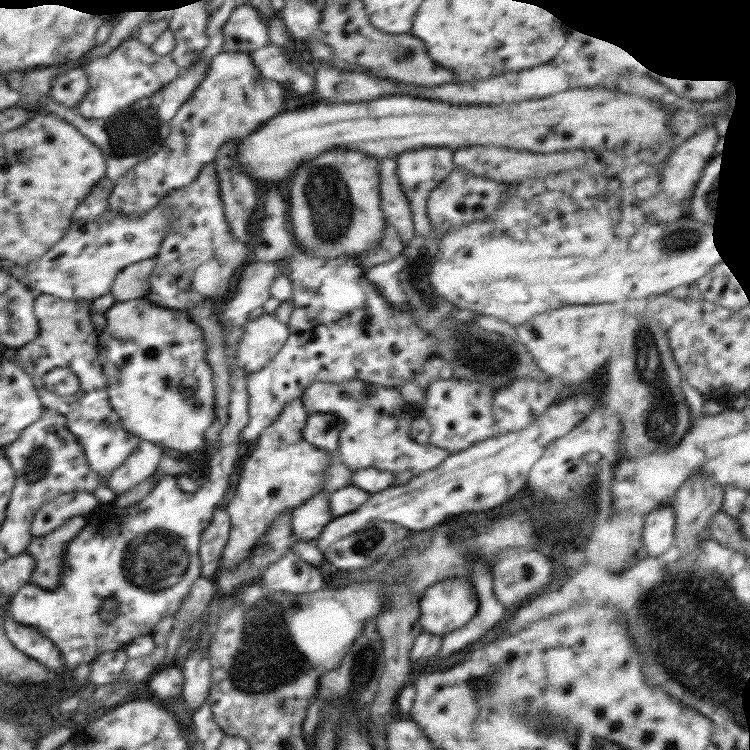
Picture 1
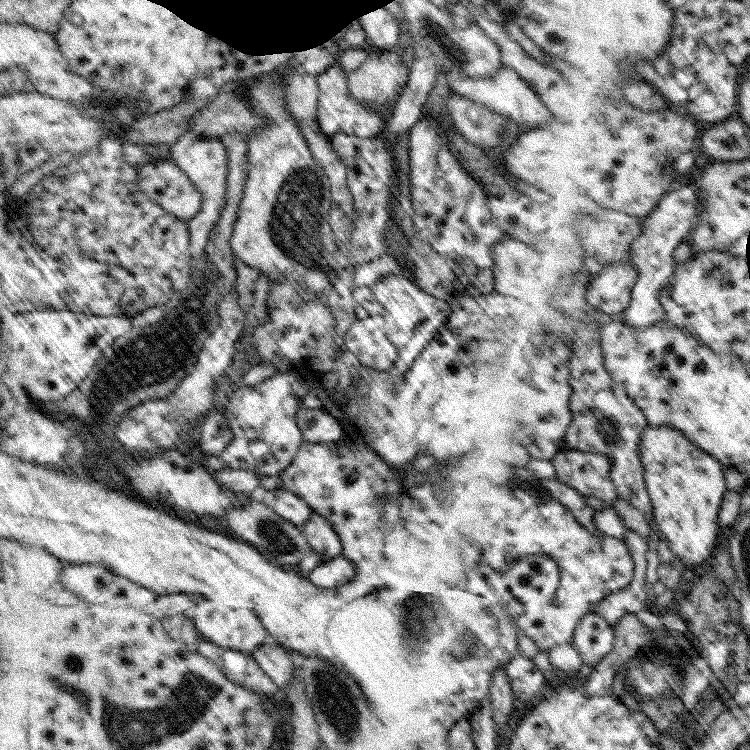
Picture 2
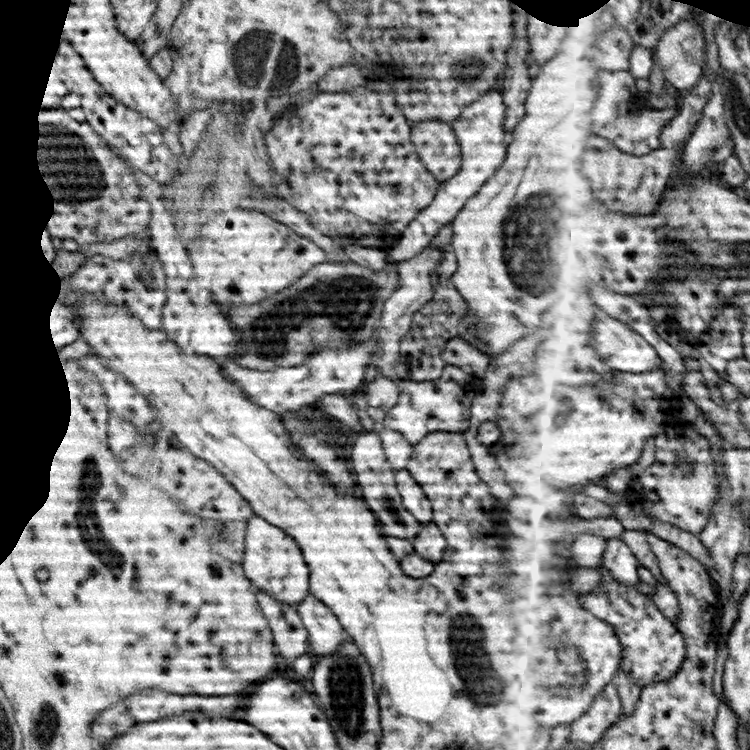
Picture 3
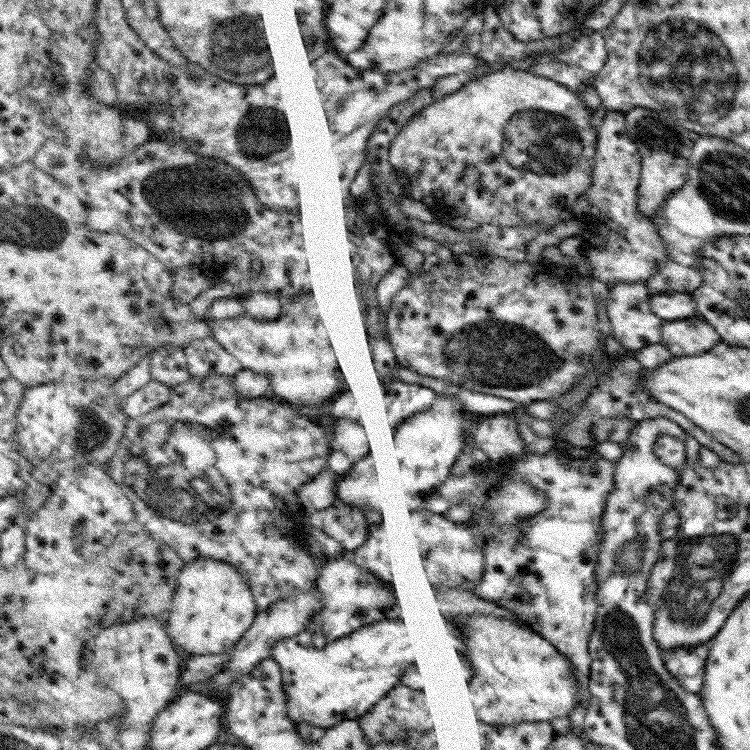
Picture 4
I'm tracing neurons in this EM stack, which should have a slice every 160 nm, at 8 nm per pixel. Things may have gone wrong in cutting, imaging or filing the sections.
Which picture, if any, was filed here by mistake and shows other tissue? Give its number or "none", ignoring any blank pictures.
none

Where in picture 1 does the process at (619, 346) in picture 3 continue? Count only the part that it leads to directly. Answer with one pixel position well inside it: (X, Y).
(144, 556)

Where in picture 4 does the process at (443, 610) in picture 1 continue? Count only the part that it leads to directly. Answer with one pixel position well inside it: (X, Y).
(214, 609)

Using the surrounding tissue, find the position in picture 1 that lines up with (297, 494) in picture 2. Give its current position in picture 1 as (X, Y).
(339, 495)

